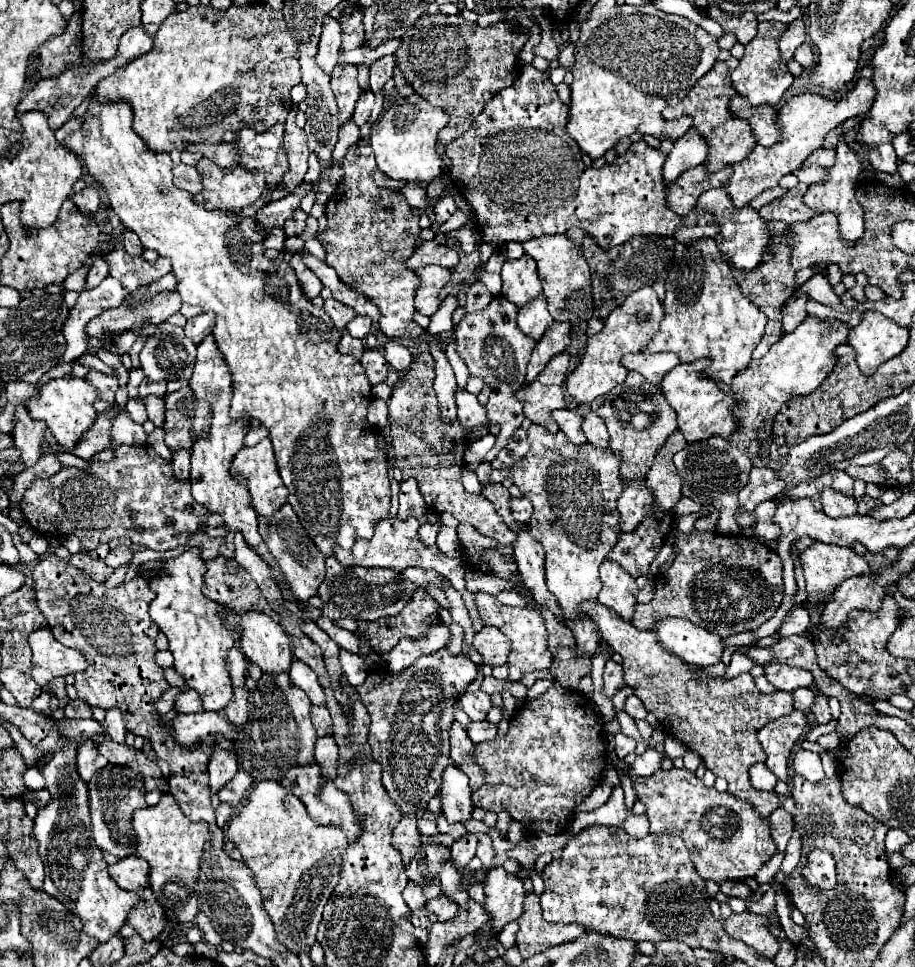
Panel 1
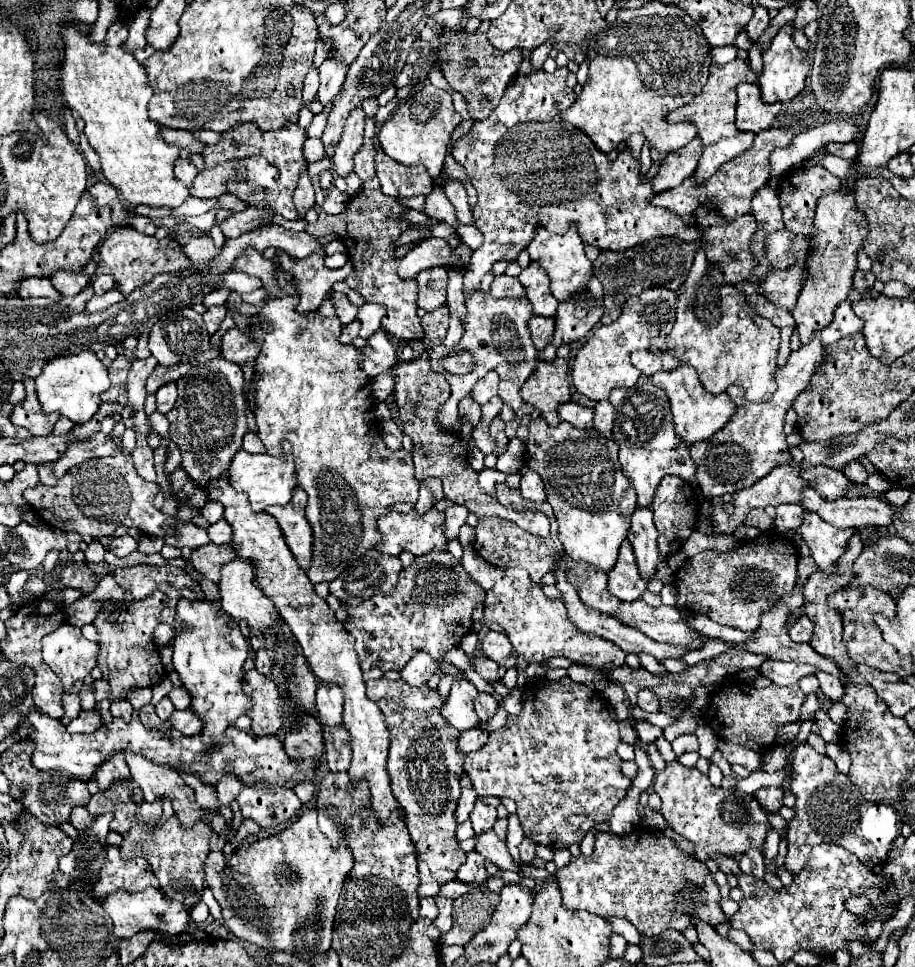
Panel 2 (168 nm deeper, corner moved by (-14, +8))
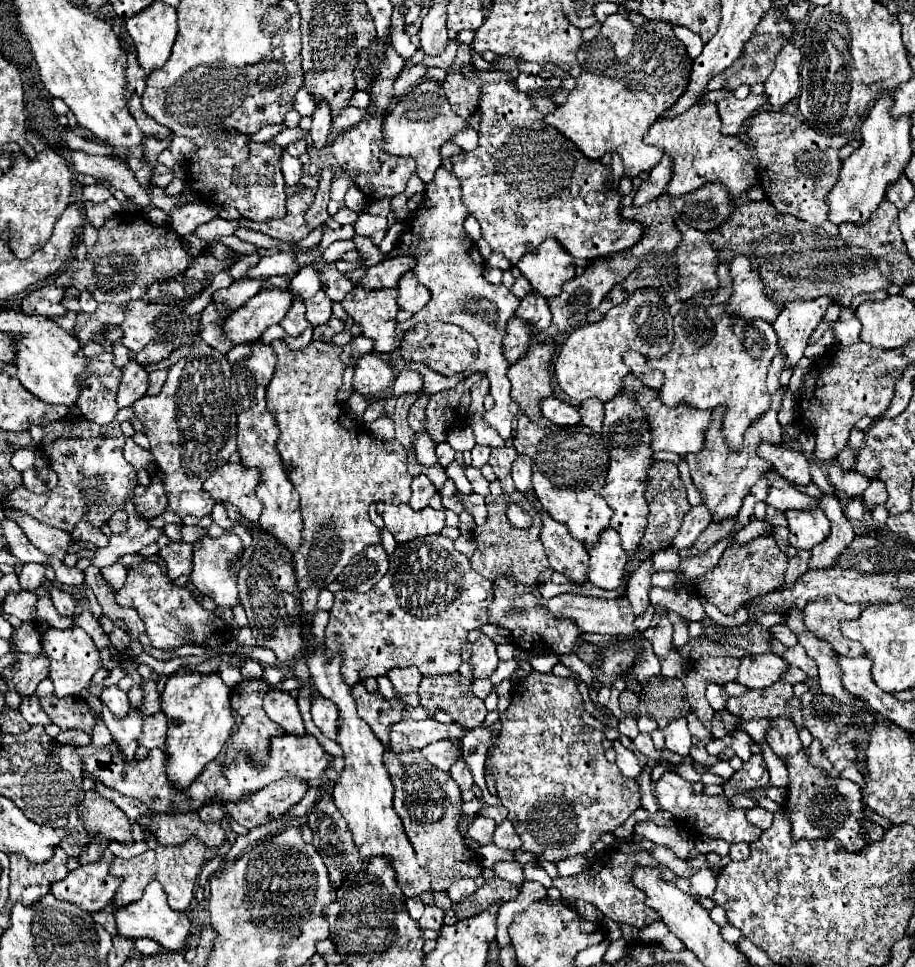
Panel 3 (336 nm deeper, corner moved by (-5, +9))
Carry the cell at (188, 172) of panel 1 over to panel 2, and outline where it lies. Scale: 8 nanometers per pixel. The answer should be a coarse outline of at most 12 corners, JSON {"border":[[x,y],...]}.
{"border":[[176,160],[174,176],[192,186],[198,170],[190,160]]}

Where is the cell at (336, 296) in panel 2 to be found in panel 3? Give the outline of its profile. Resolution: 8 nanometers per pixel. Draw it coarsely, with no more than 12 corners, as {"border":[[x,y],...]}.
{"border":[[323,289],[307,305],[307,321],[323,325],[333,317],[331,299]]}

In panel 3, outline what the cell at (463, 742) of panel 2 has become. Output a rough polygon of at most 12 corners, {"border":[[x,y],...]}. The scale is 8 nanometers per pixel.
{"border":[[451,739],[431,743],[421,753],[437,769],[449,771],[461,759]]}

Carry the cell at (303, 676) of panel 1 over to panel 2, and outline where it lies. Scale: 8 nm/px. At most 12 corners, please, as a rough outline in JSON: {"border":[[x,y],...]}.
{"border":[[320,684],[316,714],[322,726],[340,726],[340,688]]}

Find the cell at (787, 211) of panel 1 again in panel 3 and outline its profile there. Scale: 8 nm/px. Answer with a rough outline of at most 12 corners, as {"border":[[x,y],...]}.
{"border":[[781,111],[747,125],[757,175],[779,213],[829,217],[841,135]]}

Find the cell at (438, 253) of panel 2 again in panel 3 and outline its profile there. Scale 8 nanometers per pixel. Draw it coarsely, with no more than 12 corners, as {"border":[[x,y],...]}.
{"border":[[409,255],[369,267],[359,281],[365,289],[397,287],[401,275],[415,267]]}

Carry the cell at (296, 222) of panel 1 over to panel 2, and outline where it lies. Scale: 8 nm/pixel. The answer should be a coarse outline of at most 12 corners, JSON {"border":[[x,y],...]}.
{"border":[[306,168],[294,190],[294,204],[304,218],[314,204],[314,188]]}

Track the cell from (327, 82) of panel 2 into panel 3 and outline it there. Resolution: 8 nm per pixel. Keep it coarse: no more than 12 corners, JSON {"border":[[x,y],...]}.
{"border":[[317,103],[311,141],[317,149],[327,145],[331,109]]}

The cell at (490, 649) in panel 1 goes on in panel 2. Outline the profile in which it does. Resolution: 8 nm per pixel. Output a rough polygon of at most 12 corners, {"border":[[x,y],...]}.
{"border":[[490,630],[482,650],[502,668],[514,668],[516,650],[504,632]]}

